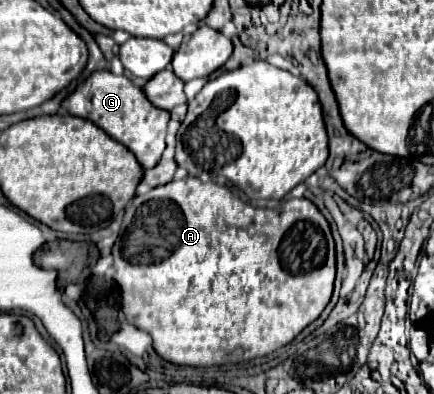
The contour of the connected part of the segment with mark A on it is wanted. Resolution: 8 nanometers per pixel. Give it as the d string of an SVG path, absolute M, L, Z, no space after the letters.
M189 177L187 181L171 181L163 187L155 187L145 195L135 195L131 201L133 207L133 219L129 227L123 233L121 249L113 253L113 267L117 281L121 289L121 311L125 313L125 319L135 325L141 331L147 331L153 339L153 349L163 359L177 363L177 365L191 365L191 367L209 367L209 365L223 365L223 363L239 363L249 361L255 357L269 355L277 351L279 347L293 341L311 321L315 321L325 305L331 299L333 293L333 281L335 281L335 243L331 237L329 223L321 215L321 211L307 199L289 199L281 203L281 209L257 209L241 201L239 197L233 197L227 187L215 185L215 183L201 183L195 177Z

